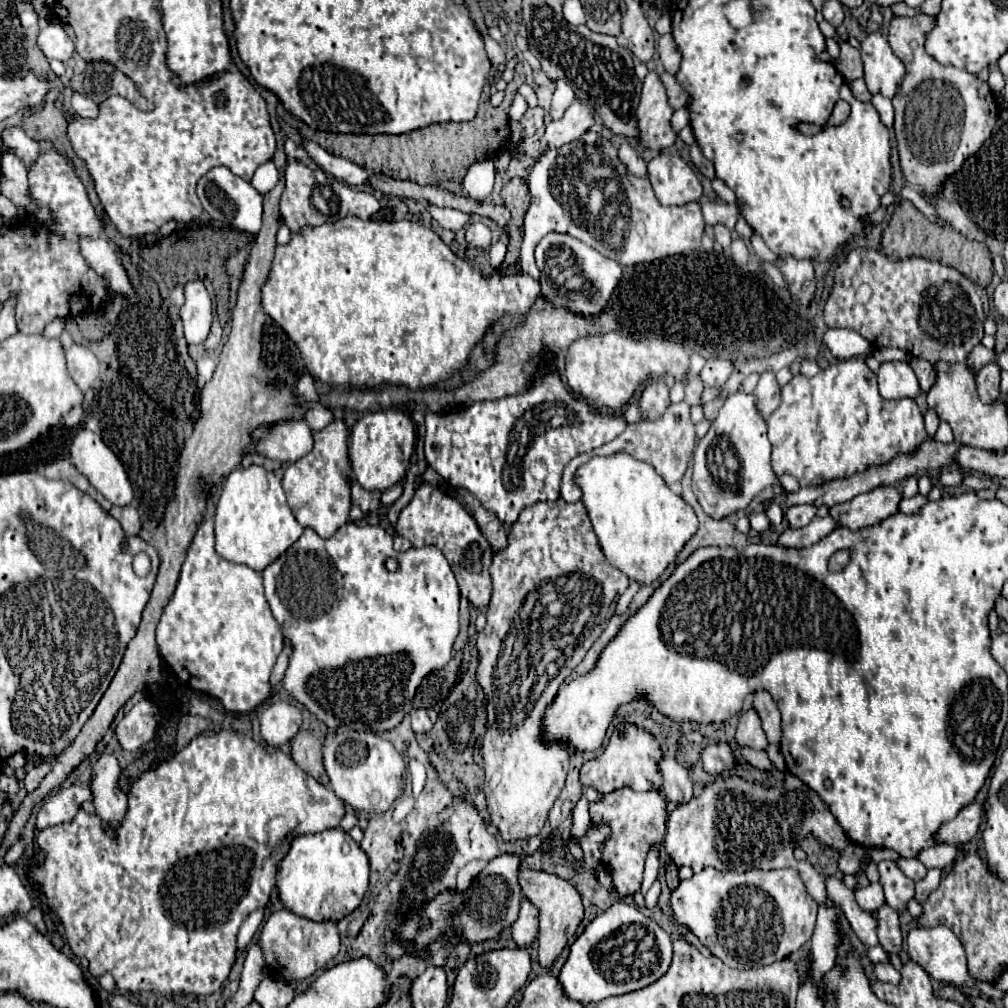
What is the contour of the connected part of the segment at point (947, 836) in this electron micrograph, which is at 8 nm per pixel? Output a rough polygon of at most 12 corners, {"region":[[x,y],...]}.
{"region":[[986,802],[968,804],[946,822],[936,842],[966,844],[976,836]]}

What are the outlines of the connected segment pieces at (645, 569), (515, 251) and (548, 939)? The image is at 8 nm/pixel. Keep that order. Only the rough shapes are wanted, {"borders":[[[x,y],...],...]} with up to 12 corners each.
{"borders":[[[632,456],[576,472],[608,562],[642,586],[696,534],[692,506]],[[512,178],[502,188],[510,244],[504,266],[520,258],[522,226],[530,206],[526,180]],[[520,870],[524,896],[540,910],[538,962],[552,966],[584,908],[564,878]]]}

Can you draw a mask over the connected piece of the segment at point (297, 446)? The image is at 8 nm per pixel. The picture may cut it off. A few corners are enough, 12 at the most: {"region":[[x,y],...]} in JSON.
{"region":[[304,420],[262,424],[252,450],[296,462],[312,450]]}

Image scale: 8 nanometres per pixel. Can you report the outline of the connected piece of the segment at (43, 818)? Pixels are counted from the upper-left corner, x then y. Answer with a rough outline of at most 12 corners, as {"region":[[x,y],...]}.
{"region":[[90,782],[50,794],[36,816],[38,830],[70,822],[86,800]]}

